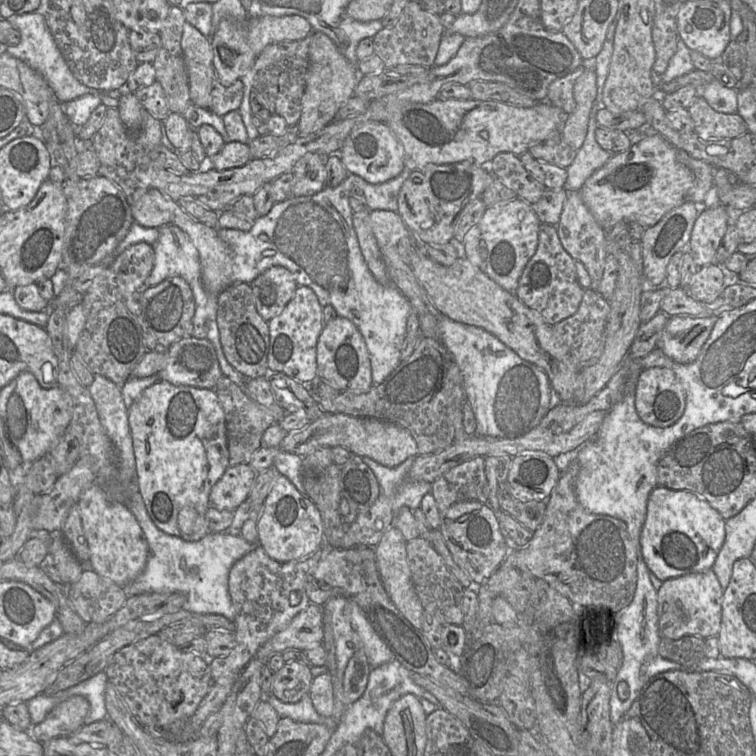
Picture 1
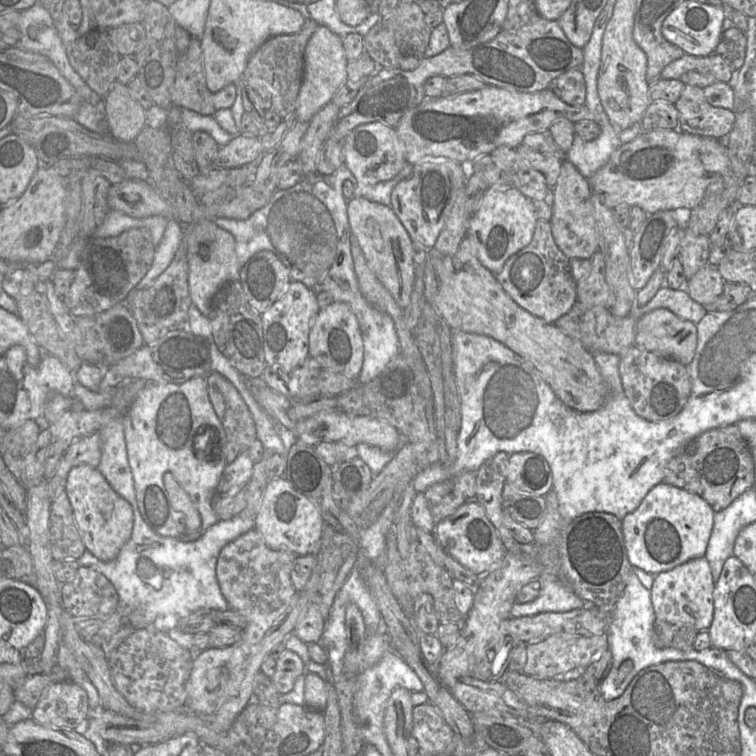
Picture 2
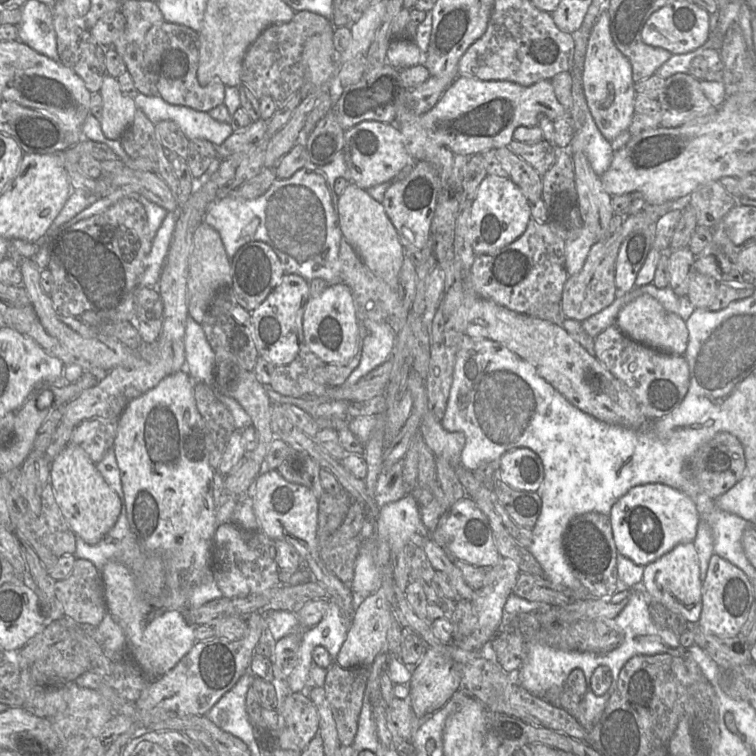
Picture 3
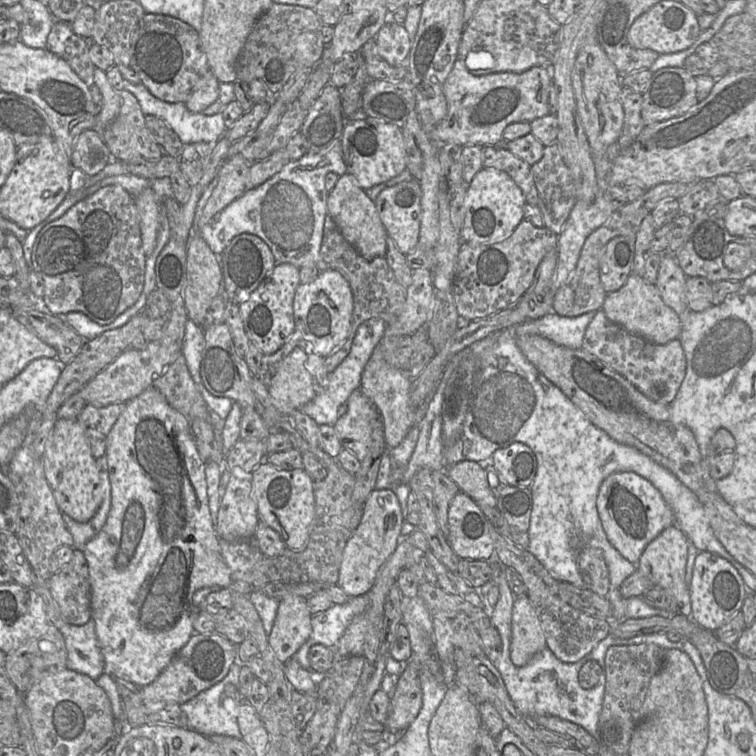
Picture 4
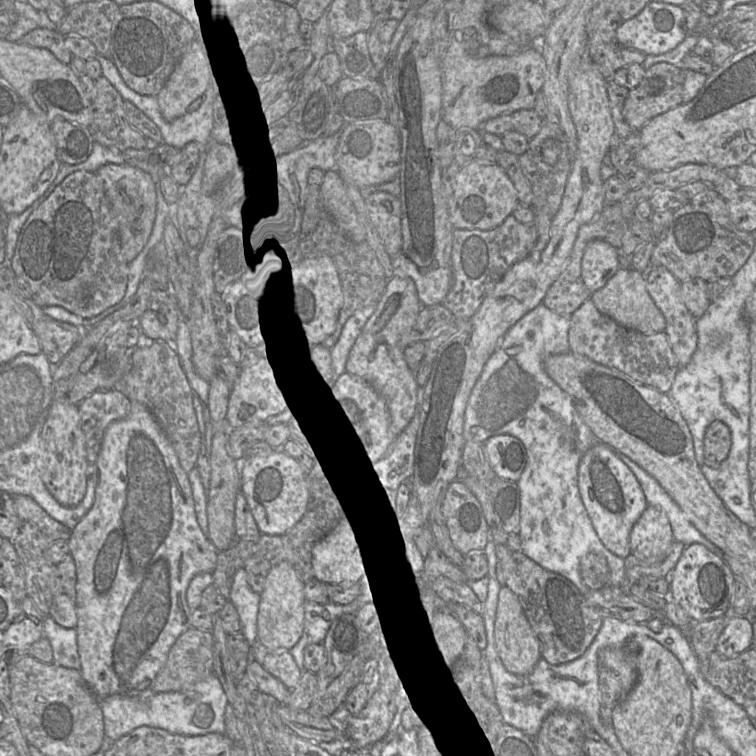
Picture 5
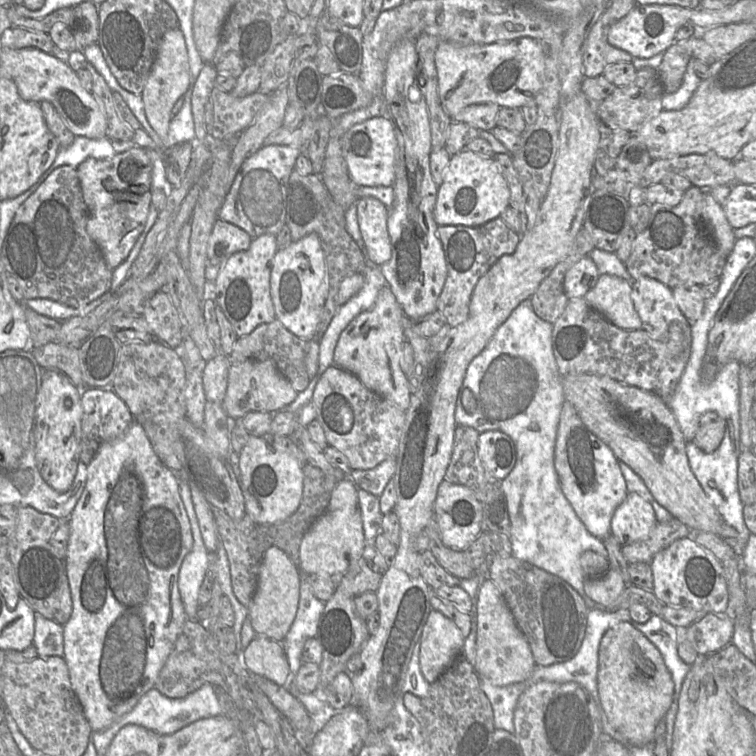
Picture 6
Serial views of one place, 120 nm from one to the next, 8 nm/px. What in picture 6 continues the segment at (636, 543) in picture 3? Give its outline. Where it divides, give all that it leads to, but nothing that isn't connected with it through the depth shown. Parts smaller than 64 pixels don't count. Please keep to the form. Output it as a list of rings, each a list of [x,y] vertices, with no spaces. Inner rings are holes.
[[[567,401],[563,403],[560,413],[554,466],[563,494],[586,529],[602,540],[609,536],[613,513],[628,494],[626,481],[613,451],[586,428],[574,407]]]

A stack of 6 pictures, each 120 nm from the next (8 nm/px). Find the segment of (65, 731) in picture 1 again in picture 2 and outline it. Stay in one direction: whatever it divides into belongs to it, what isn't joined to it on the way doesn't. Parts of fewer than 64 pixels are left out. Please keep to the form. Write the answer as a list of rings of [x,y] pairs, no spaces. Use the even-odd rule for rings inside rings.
[[[72,681],[55,682],[47,686],[32,709],[32,719],[51,729],[76,730],[90,717],[86,691]]]

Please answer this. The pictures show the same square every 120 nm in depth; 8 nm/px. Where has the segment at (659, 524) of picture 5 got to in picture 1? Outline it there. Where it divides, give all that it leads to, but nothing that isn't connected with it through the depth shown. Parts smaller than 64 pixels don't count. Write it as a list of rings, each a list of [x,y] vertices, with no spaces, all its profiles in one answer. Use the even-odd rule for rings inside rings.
[[[712,569],[663,581],[657,591],[660,636],[673,640],[683,636],[697,636],[703,639],[717,636],[721,626],[722,598],[723,589]]]

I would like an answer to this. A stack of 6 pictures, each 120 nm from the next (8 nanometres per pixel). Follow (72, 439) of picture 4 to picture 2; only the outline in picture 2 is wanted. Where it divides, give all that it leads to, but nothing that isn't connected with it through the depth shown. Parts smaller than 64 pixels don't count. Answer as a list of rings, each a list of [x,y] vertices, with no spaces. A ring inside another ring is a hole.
[[[88,465],[71,469],[67,477],[65,492],[86,550],[104,562],[115,559],[132,534],[131,505],[112,489],[98,469]]]

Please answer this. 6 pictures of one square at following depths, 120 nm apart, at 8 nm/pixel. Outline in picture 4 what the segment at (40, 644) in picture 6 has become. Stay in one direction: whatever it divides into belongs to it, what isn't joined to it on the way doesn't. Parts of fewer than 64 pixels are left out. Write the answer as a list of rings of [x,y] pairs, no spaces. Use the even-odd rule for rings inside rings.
[[[92,618],[83,626],[65,624],[59,631],[67,650],[66,668],[96,681],[104,673],[104,660]]]

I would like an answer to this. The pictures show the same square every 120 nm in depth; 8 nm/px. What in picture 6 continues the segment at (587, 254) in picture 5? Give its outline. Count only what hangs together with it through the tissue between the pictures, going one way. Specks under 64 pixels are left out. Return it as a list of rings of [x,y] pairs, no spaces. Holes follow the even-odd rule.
[[[589,256],[583,257],[565,275],[564,290],[567,297],[569,299],[584,298],[600,276],[595,262]]]

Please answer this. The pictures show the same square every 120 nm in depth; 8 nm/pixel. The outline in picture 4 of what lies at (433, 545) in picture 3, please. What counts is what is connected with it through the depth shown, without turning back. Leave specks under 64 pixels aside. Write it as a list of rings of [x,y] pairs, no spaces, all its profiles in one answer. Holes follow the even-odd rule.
[[[429,550],[425,554],[427,563],[431,566],[437,576],[437,585],[449,593],[457,596],[474,607],[483,609],[483,602],[475,588],[473,588],[458,572],[450,571]]]

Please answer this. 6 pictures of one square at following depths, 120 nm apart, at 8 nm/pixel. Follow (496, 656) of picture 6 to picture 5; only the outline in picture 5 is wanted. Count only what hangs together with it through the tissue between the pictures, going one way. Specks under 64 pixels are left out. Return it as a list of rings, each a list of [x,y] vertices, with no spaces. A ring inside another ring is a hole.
[[[506,586],[498,594],[494,625],[494,639],[497,652],[505,668],[515,675],[525,675],[540,659],[539,643],[523,611],[518,597]]]

